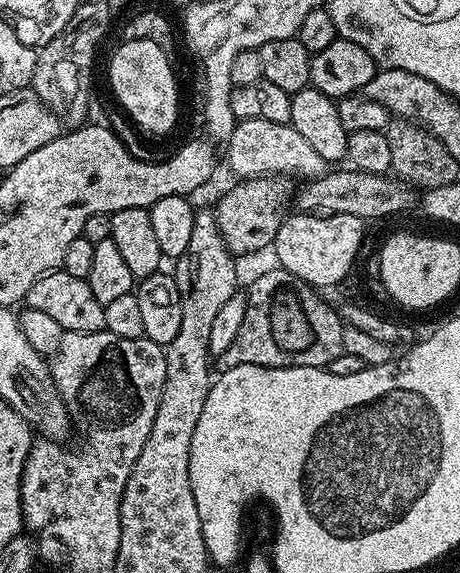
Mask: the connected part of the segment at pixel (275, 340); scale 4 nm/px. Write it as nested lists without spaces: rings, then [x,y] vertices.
[[[272,267],[266,273],[261,273],[253,281],[253,286],[247,289],[246,314],[240,324],[239,333],[231,342],[231,347],[216,358],[218,370],[224,371],[231,367],[258,365],[272,369],[290,369],[296,365],[310,365],[316,369],[328,367],[331,359],[339,359],[343,351],[343,322],[340,314],[331,309],[320,297],[318,290],[307,284],[303,279],[291,275],[291,271],[280,267]]]

